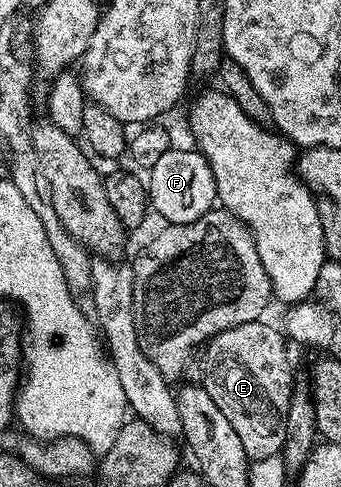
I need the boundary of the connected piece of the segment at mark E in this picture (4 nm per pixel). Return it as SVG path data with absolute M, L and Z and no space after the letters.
M266 321L245 323L227 331L219 331L204 347L204 358L210 366L205 384L208 397L212 397L220 413L228 417L232 429L236 429L240 442L244 444L244 453L251 461L278 455L285 445L292 386L290 387L290 359L286 356L287 340L279 328L278 331L269 327Z

